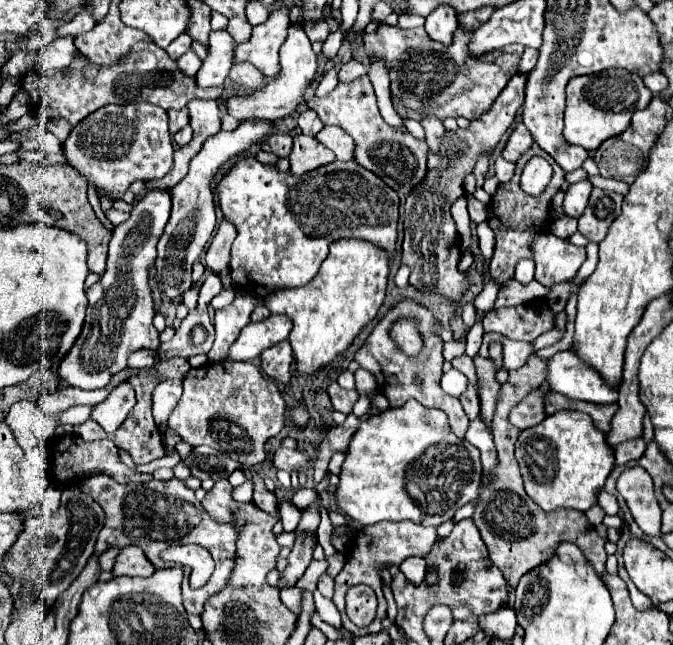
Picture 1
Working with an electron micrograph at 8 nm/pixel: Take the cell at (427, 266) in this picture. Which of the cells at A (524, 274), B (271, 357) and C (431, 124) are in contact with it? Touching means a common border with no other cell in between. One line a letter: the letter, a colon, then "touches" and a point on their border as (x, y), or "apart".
A: apart
B: apart
C: touches (439, 144)

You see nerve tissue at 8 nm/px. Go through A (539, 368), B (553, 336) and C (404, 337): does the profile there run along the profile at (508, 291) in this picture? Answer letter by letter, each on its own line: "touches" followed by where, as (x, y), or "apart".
A: apart
B: apart
C: apart

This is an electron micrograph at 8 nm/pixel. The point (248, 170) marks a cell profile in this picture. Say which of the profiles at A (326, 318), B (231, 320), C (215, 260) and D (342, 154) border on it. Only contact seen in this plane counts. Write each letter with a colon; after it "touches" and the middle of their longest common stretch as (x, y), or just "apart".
A: touches (325, 259)
B: touches (250, 295)
C: touches (232, 242)
D: touches (345, 161)

